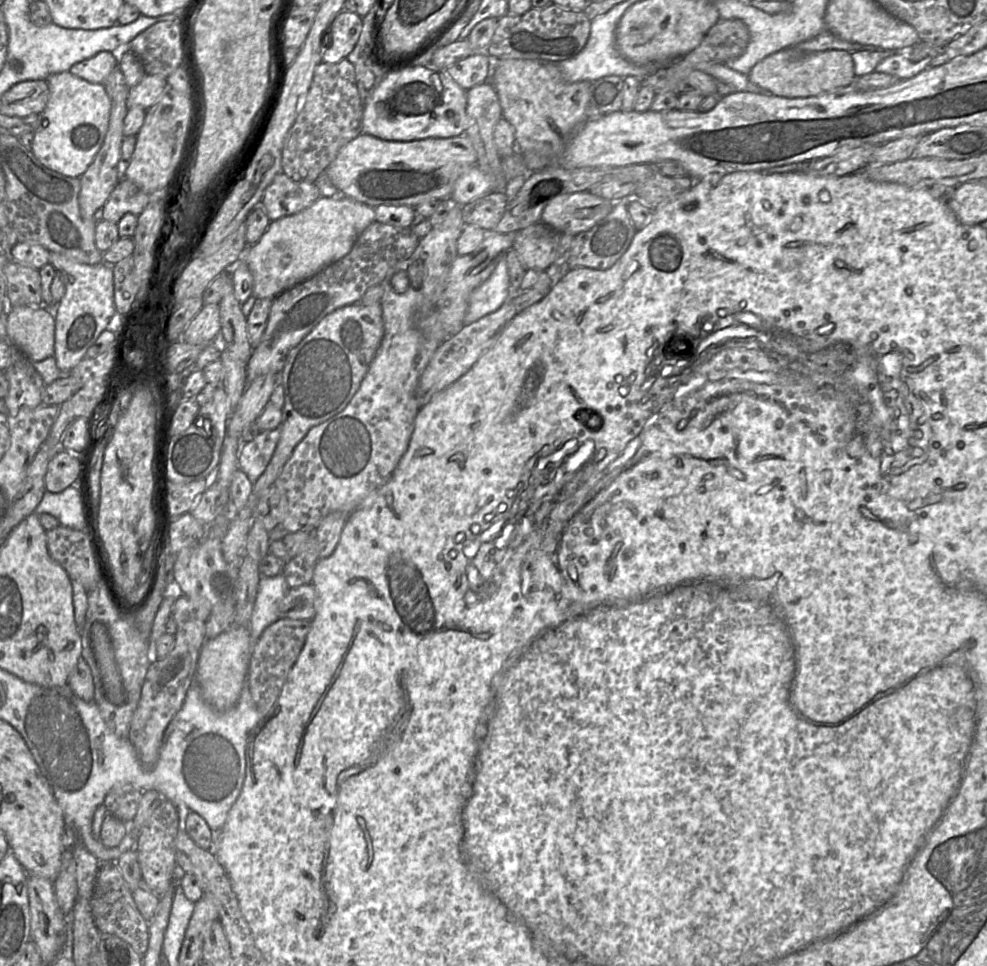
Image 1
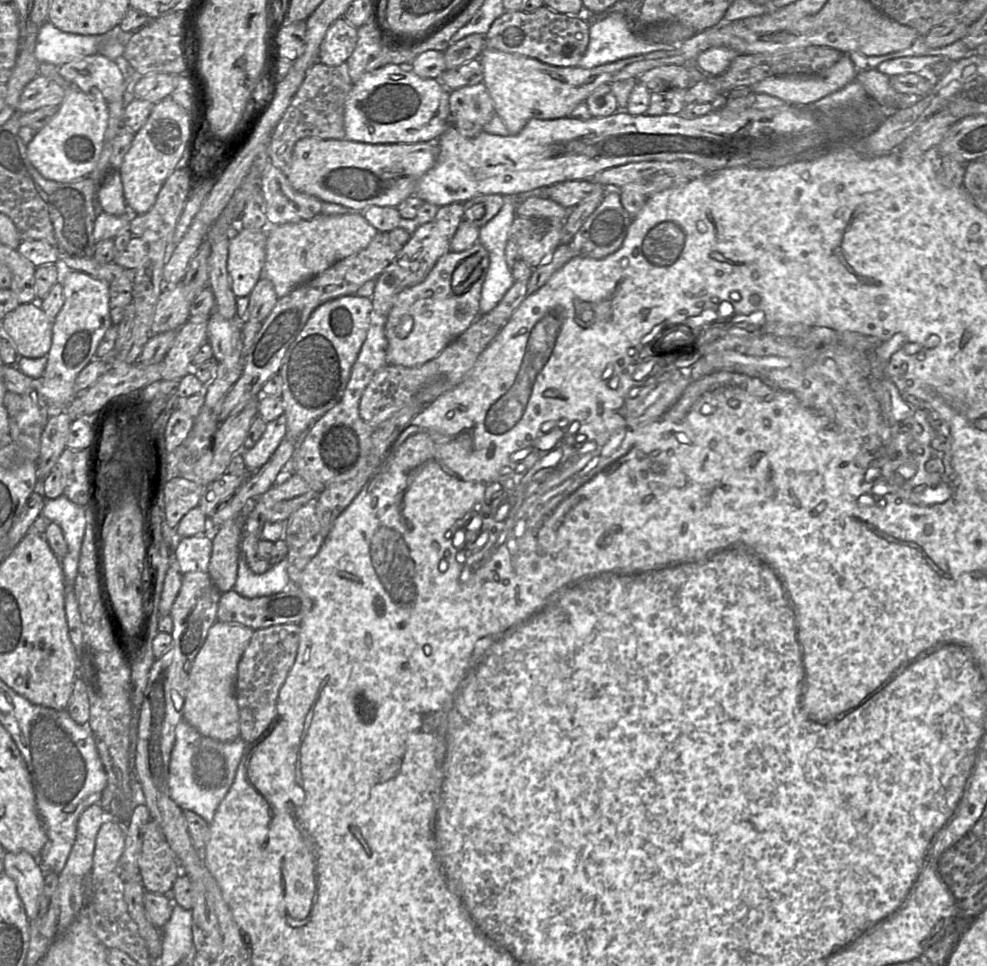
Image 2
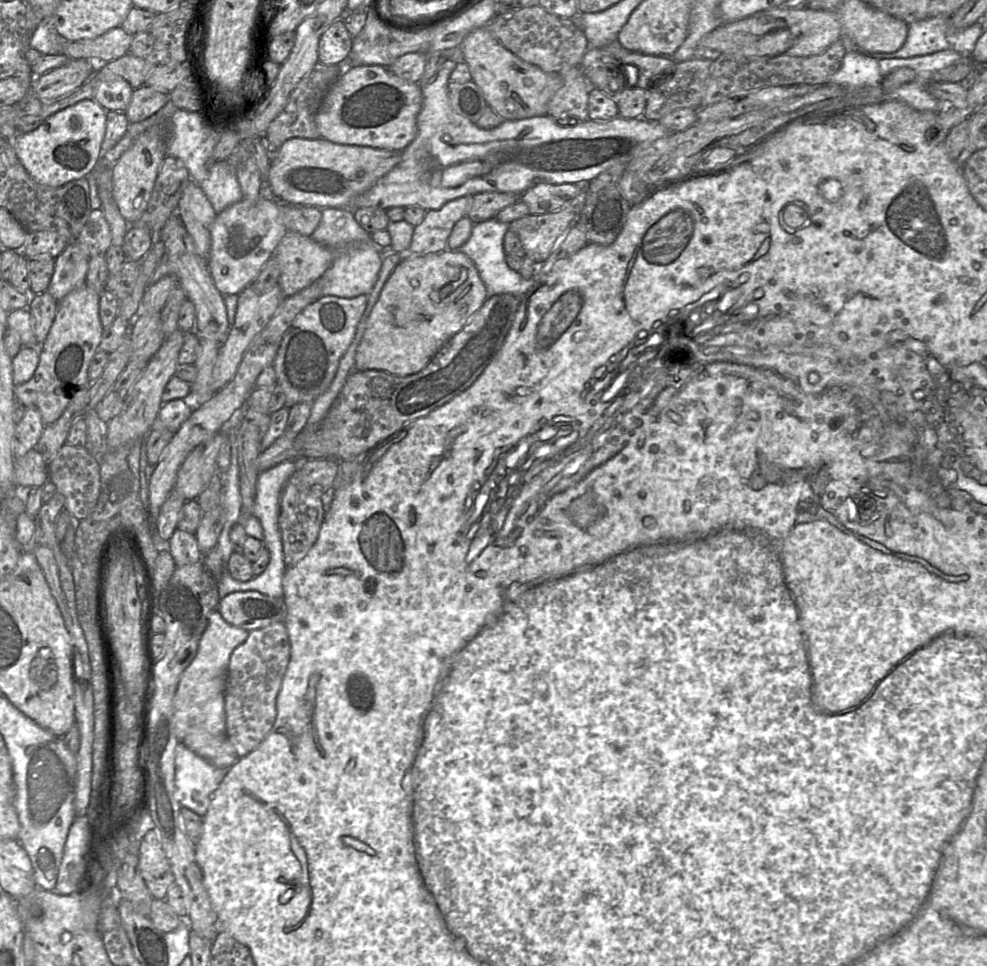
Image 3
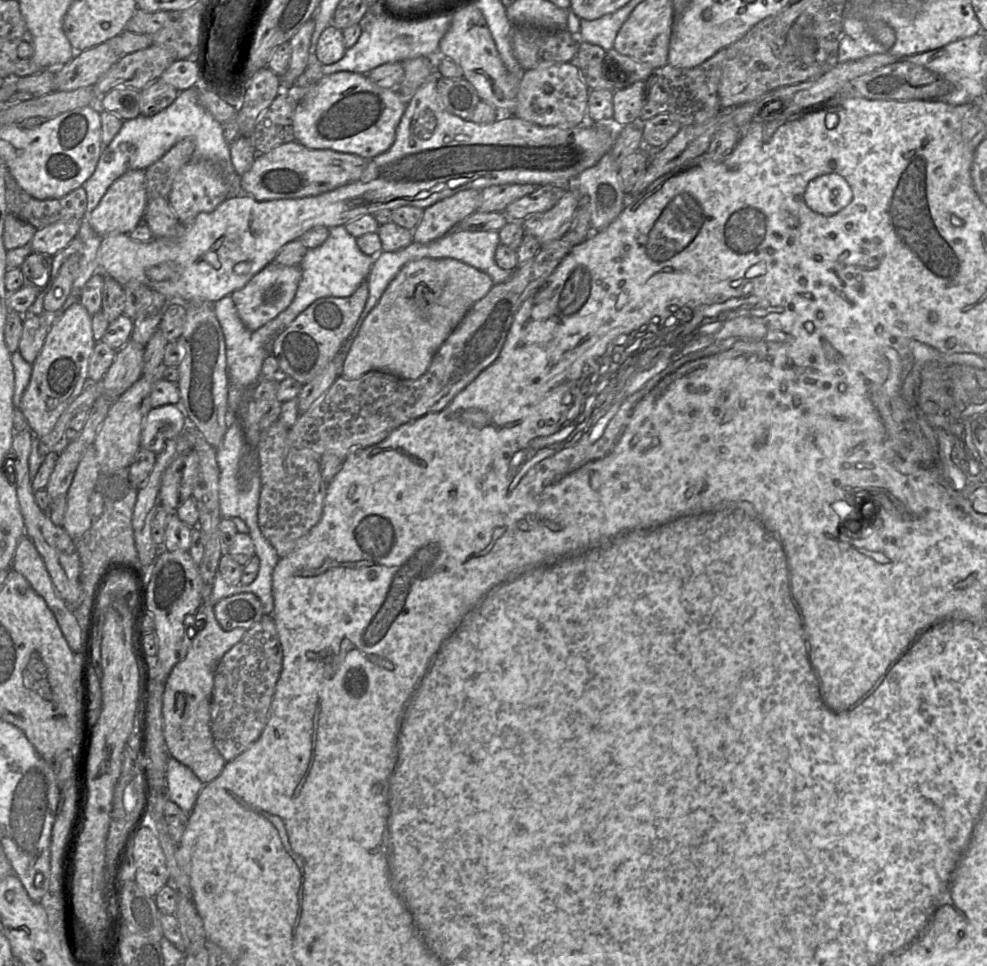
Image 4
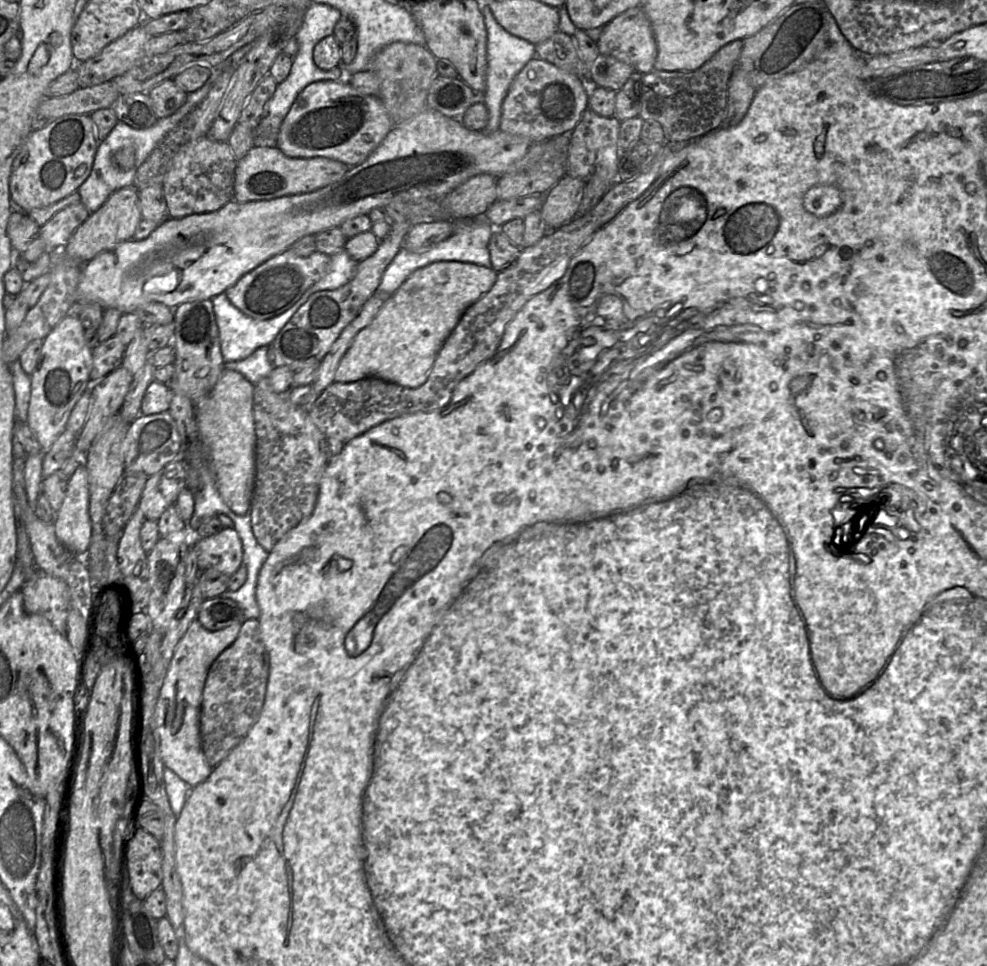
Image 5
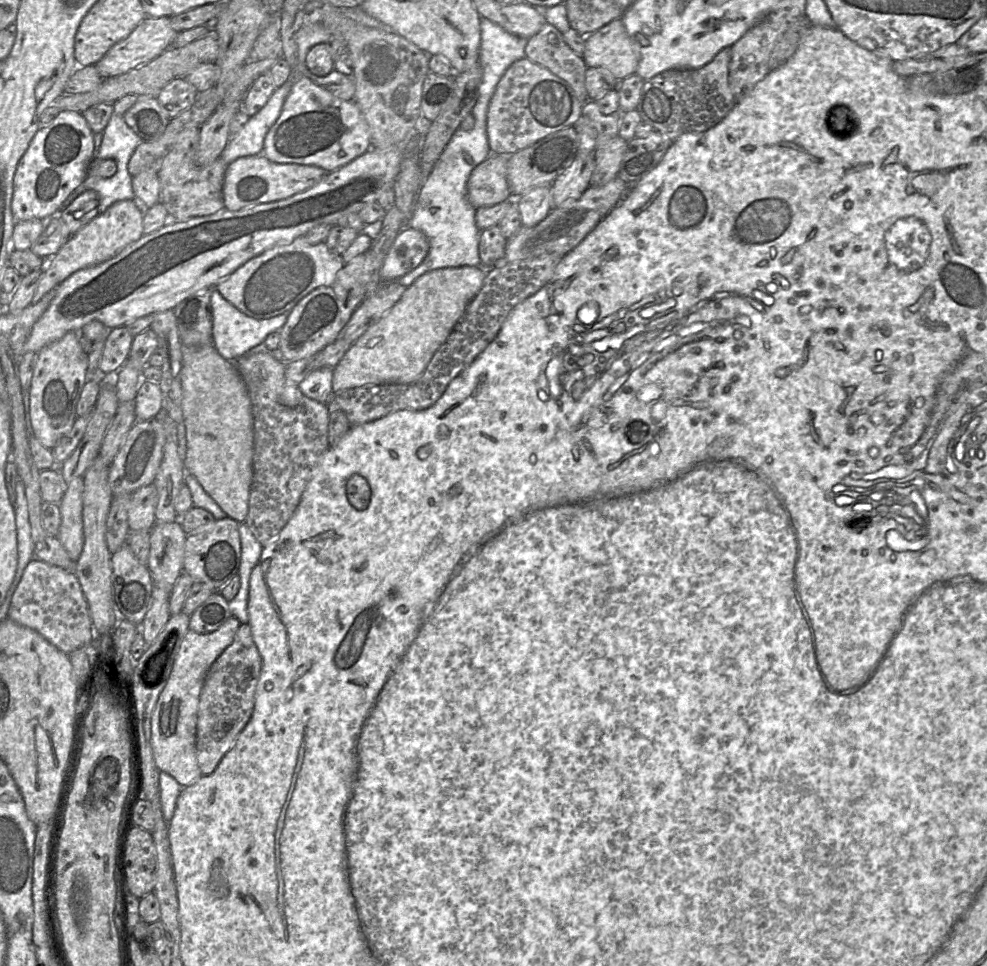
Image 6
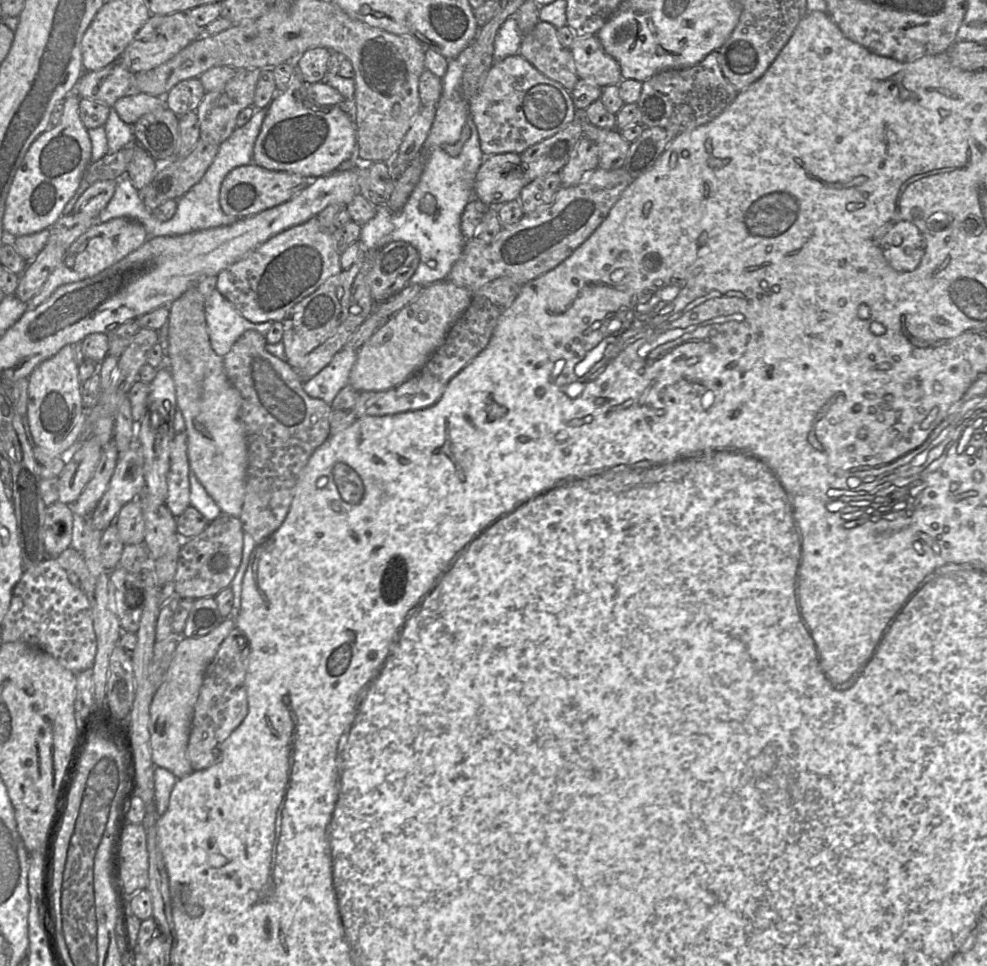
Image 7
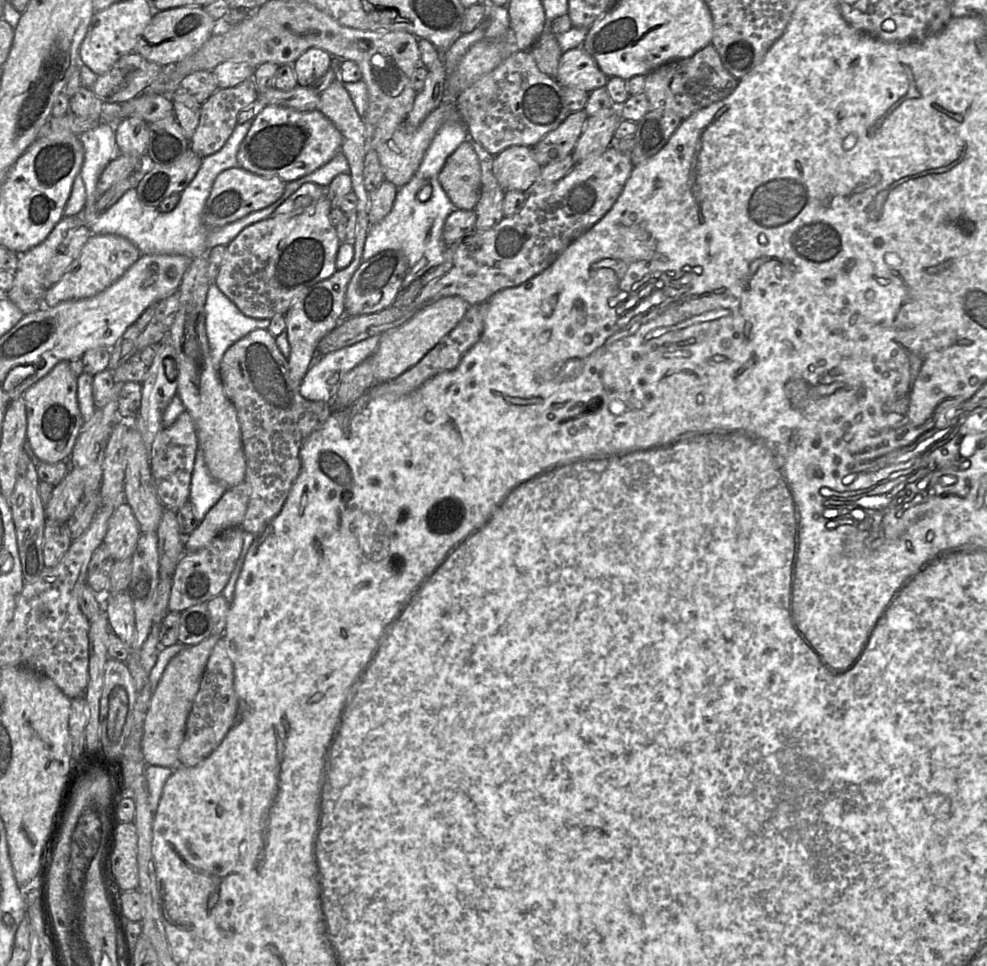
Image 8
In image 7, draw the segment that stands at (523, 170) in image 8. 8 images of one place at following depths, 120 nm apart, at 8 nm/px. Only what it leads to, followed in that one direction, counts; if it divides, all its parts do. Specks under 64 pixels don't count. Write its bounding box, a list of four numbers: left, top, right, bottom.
[474,152,527,207]

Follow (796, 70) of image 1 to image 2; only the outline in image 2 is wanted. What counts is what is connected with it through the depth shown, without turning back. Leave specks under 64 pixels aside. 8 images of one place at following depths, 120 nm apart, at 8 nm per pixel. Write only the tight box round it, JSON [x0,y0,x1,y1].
[753,54,858,106]

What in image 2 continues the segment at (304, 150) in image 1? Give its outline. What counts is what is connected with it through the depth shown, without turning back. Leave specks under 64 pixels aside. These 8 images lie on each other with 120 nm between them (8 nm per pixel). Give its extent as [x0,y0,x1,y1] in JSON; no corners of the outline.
[268,61,353,176]

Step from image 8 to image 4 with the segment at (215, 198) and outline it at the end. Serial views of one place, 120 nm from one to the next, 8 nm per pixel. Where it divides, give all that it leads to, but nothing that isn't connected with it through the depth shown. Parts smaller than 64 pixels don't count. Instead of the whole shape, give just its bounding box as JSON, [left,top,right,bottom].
[240,141,370,201]

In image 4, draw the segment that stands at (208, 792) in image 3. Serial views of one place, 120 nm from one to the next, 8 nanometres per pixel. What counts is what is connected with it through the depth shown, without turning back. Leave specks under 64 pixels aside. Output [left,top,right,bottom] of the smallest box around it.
[166,757,206,814]

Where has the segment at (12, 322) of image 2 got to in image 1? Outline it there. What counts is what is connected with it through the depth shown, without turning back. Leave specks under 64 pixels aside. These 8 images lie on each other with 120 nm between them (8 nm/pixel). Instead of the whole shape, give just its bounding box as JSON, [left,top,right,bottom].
[7,306,55,362]

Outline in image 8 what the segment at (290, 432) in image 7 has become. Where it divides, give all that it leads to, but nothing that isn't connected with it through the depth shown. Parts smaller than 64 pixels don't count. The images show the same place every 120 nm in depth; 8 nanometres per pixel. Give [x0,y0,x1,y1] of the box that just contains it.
[219,329,333,536]

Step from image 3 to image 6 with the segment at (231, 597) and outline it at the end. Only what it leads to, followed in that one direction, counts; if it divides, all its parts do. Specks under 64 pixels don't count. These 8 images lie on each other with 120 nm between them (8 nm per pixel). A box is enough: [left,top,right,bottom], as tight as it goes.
[189,592,231,634]

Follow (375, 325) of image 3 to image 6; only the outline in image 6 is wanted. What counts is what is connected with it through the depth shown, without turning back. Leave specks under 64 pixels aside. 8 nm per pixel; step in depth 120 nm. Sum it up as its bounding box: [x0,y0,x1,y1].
[333,266,487,393]

